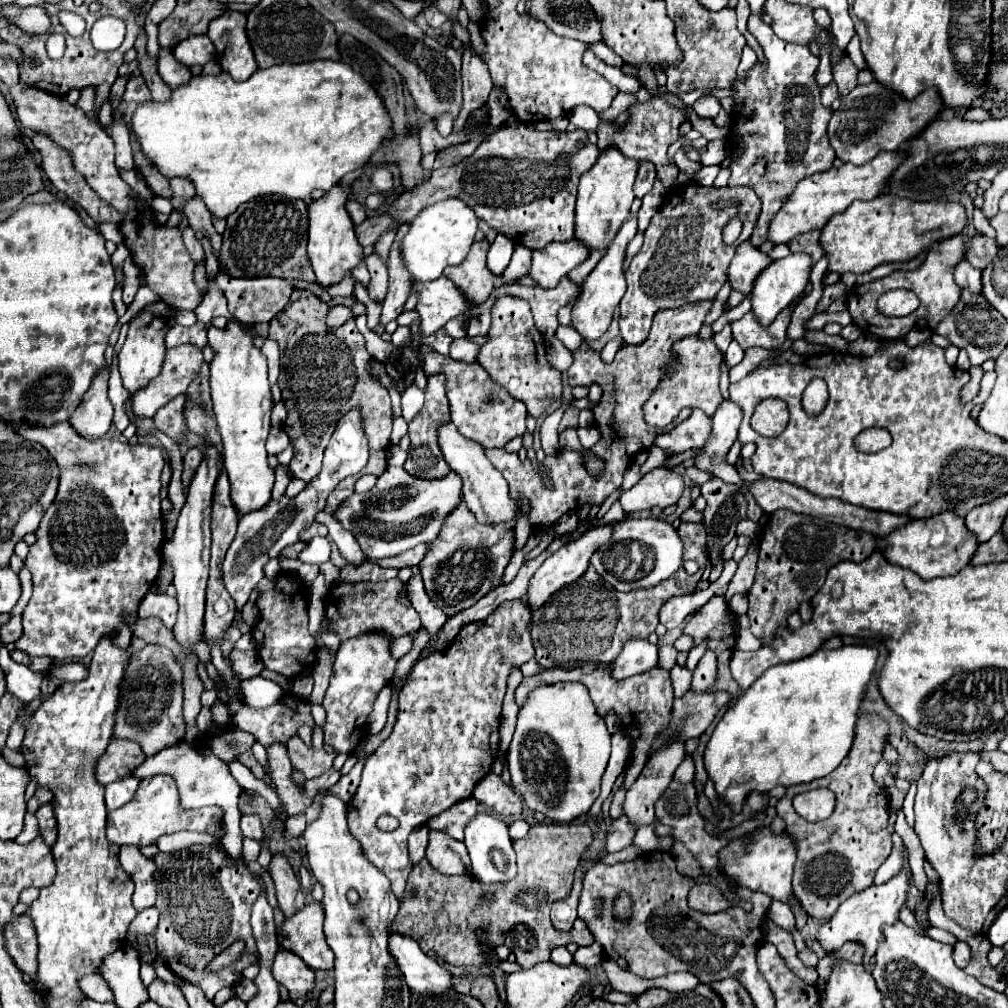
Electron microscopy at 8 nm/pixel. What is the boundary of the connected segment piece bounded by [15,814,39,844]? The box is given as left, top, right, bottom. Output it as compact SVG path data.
M29 814L29 816L25 818L25 826L23 826L21 834L15 838L15 842L19 842L19 844L29 844L29 842L33 842L33 840L37 838L37 834L39 834L39 826L35 824L35 816Z

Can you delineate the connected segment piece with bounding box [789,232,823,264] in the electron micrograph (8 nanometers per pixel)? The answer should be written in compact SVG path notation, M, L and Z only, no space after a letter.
M807 232L803 236L797 236L795 240L791 240L789 244L789 250L791 252L803 252L803 254L809 254L813 264L819 262L823 258L823 248L819 244L819 232Z

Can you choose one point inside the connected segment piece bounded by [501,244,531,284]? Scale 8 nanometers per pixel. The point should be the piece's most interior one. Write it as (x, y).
(520, 262)

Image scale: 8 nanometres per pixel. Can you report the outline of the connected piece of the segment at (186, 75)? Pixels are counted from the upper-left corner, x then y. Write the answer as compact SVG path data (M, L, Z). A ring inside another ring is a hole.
M167 48L159 50L157 66L159 66L161 78L169 84L169 88L179 88L179 84L187 84L187 80L191 80L191 70L187 66L179 64L175 60L173 52Z

